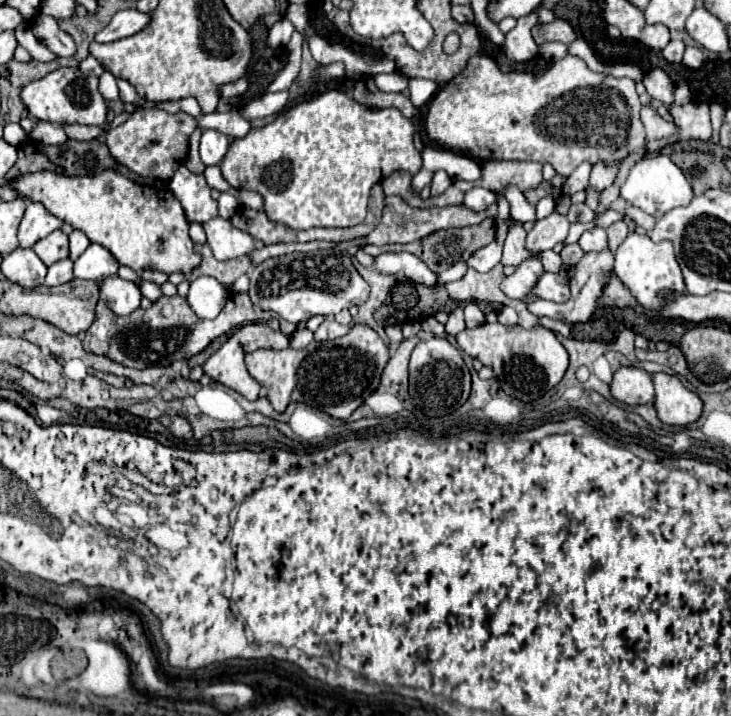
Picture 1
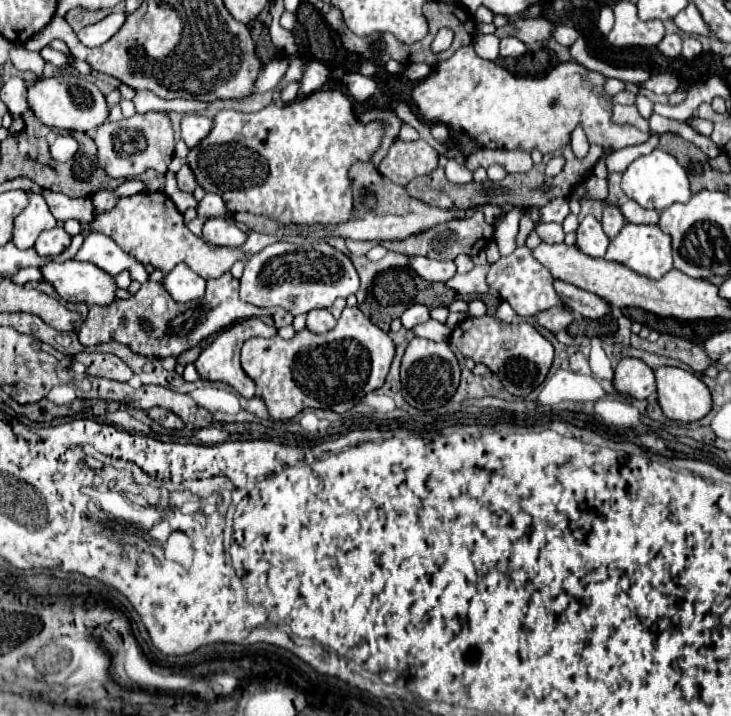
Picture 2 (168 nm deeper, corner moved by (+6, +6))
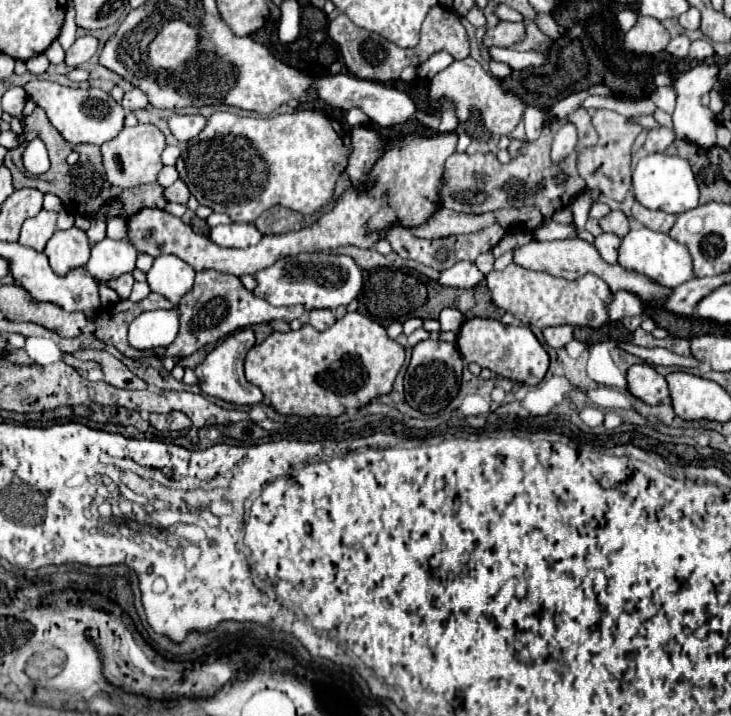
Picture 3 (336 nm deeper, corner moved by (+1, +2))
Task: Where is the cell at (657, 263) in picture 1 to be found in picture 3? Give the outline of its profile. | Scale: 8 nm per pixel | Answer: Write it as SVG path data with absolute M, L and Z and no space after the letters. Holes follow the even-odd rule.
M635 226L631 232L623 238L619 248L619 264L625 270L633 270L637 274L647 276L651 282L667 288L675 288L677 284L683 284L693 278L693 260L689 256L689 250L675 242L669 234L653 232L645 226Z

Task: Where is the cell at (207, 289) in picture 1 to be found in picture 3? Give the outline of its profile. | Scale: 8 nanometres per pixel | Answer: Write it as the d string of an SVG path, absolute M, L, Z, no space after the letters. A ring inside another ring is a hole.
M167 254L157 256L153 260L151 270L147 272L147 284L151 292L157 292L173 300L173 304L177 304L177 300L181 300L181 296L189 292L193 280L195 280L195 270L181 258Z

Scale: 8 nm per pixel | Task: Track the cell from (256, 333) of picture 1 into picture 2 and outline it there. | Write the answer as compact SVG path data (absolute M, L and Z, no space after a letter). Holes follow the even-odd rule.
M248 318L248 320L242 320L242 322L236 322L234 326L222 330L218 334L218 338L206 348L202 350L202 354L198 356L198 360L194 362L196 364L196 370L200 374L200 378L204 380L220 380L224 384L230 384L232 388L238 390L240 396L244 398L252 398L254 396L254 382L244 374L244 370L240 368L240 348L242 344L248 340L248 338L254 338L254 336L262 336L262 338L270 338L270 336L276 336L278 330L274 326L268 326L264 324L260 318Z

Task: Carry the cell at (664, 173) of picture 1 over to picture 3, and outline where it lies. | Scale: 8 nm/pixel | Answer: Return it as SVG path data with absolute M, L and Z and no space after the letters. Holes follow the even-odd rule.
M649 154L641 158L633 168L633 192L637 202L647 208L663 210L669 214L681 214L699 206L699 186L691 164L679 156Z

